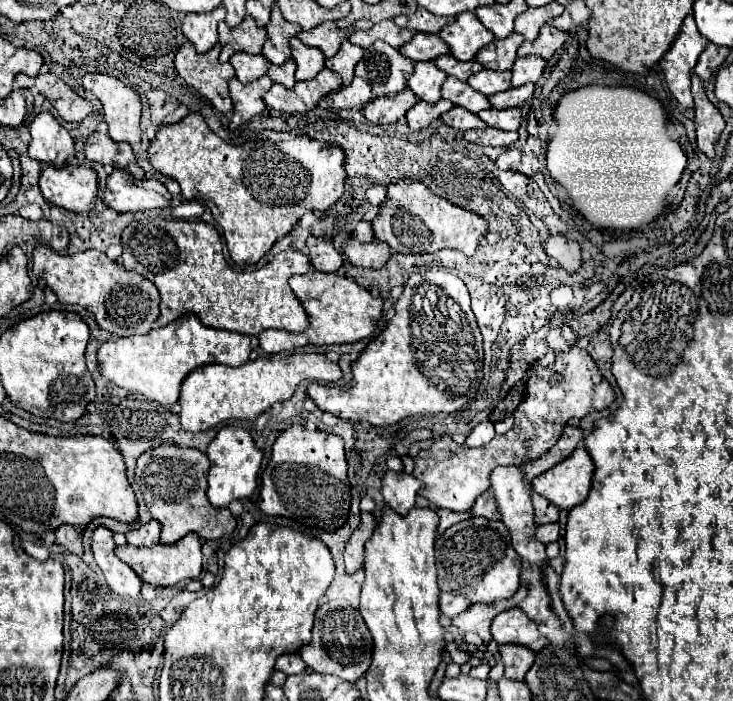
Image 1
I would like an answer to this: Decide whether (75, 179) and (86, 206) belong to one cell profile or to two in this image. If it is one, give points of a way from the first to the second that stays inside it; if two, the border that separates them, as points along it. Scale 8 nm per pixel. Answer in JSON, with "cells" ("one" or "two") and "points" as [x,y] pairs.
{"cells":"one","points":[[80,190]]}

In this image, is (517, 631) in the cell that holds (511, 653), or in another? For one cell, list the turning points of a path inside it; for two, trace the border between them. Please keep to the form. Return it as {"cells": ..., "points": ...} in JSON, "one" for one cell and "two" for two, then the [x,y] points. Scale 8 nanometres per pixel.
{"cells":"two","points":[[500,645],[507,643],[523,644],[524,646],[527,646],[528,648],[535,650],[537,653]]}

